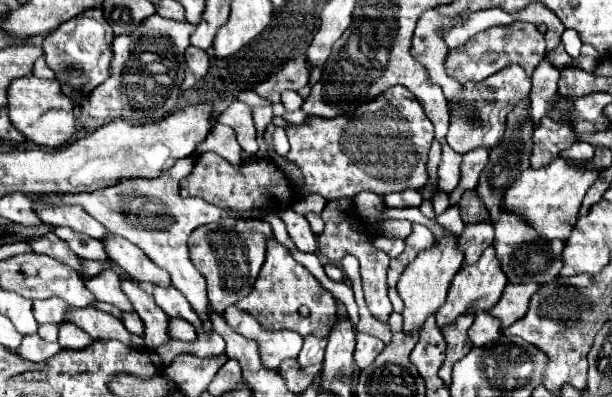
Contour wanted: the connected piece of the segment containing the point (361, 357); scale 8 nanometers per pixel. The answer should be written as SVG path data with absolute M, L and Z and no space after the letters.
M357 333L357 347L355 347L355 363L359 369L365 369L369 367L375 357L383 351L385 343L377 337L371 337L371 335L365 335L365 333Z

